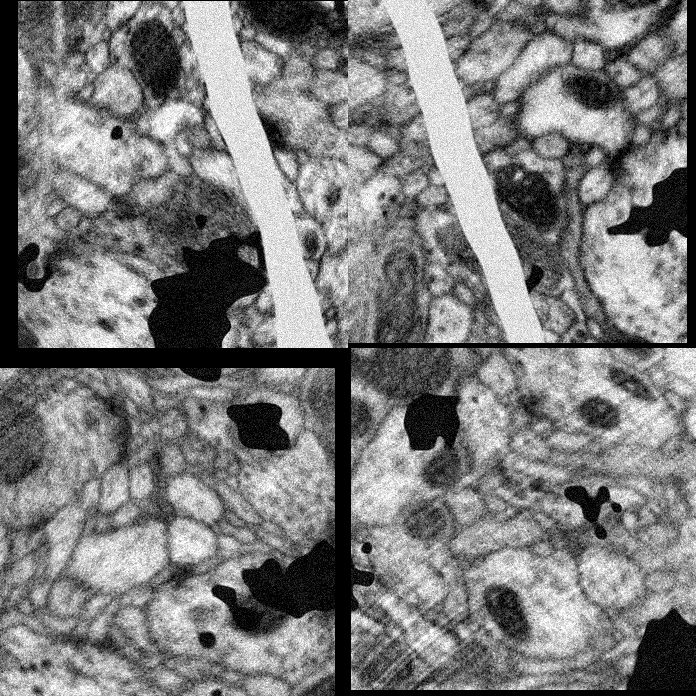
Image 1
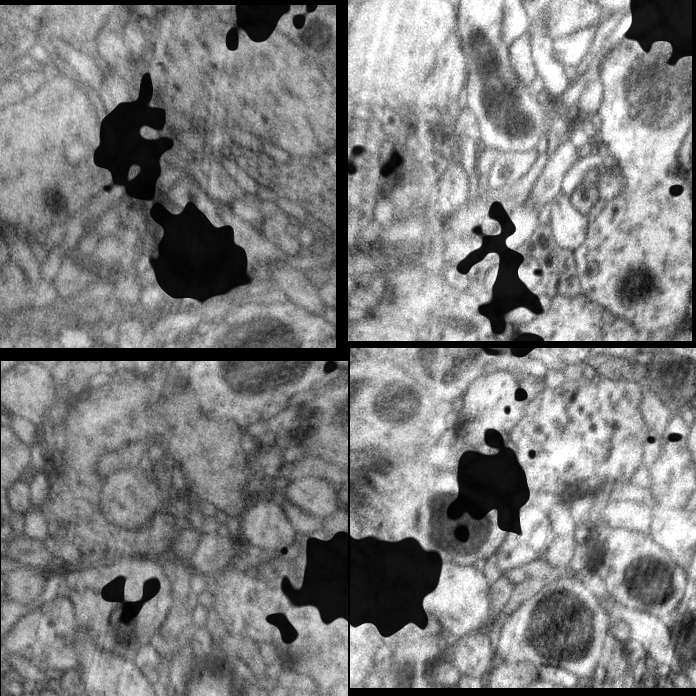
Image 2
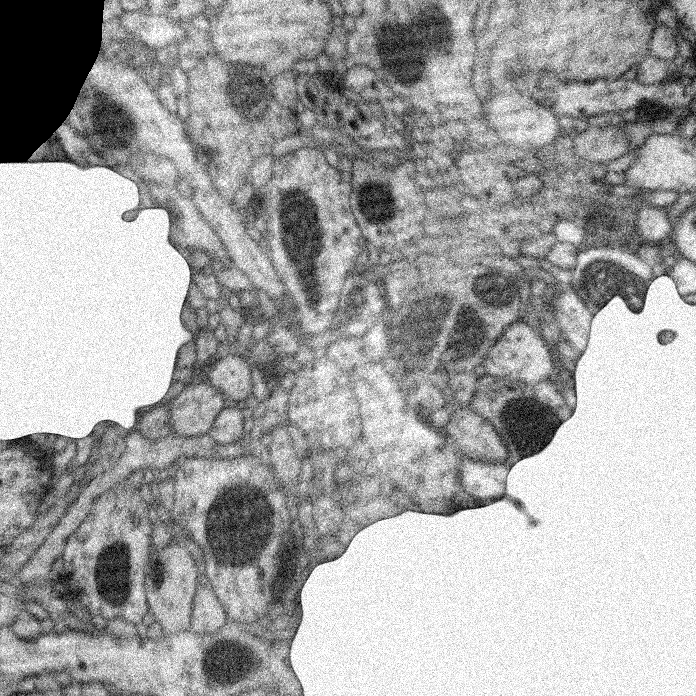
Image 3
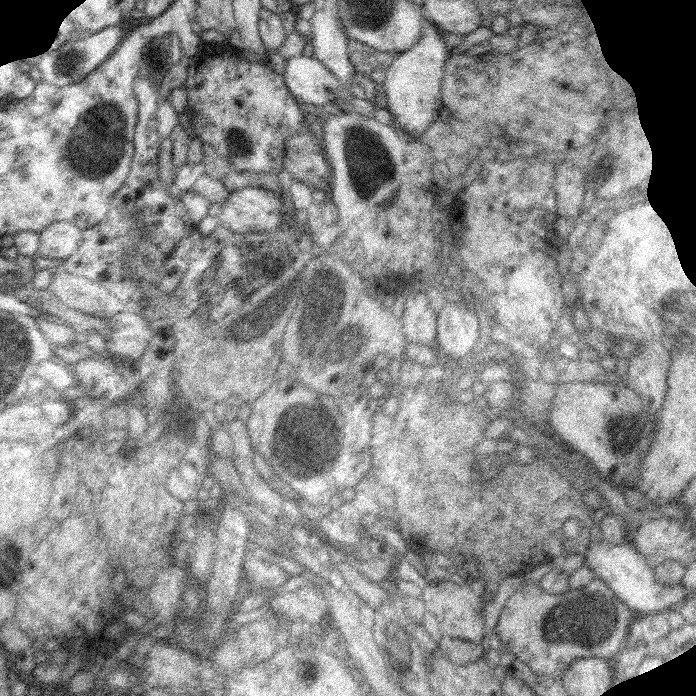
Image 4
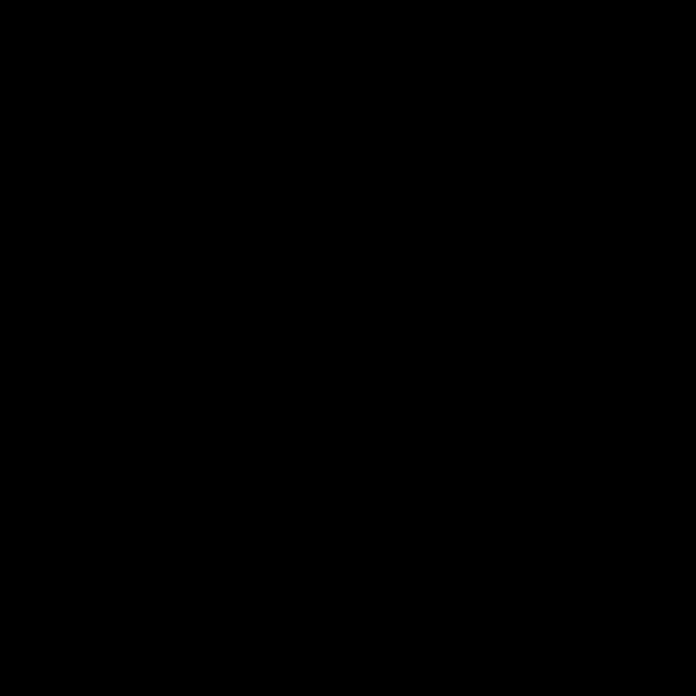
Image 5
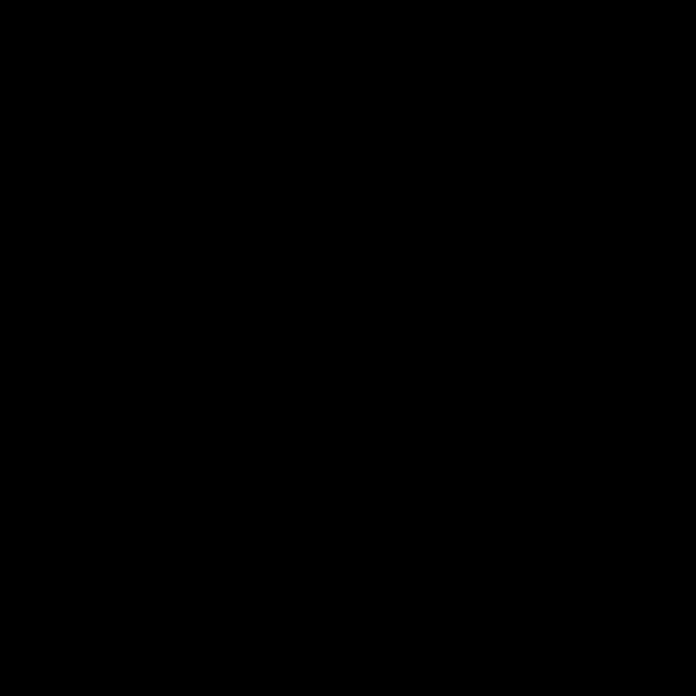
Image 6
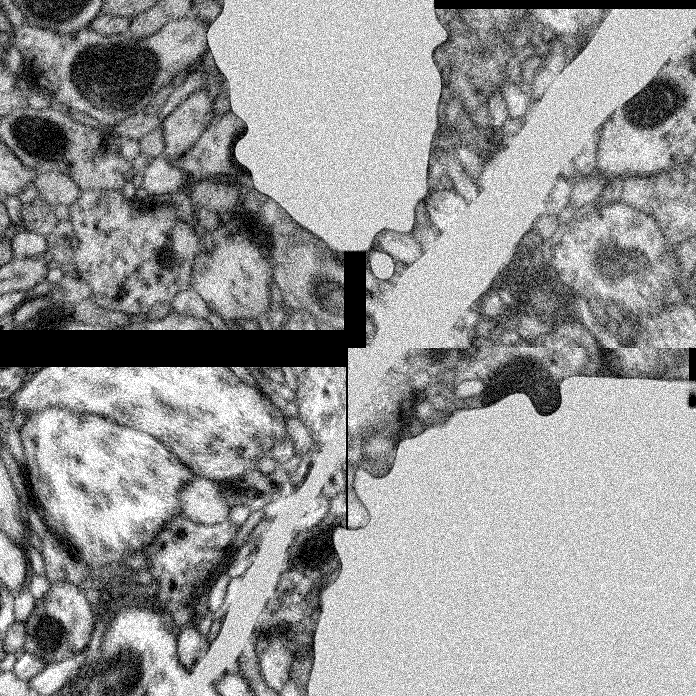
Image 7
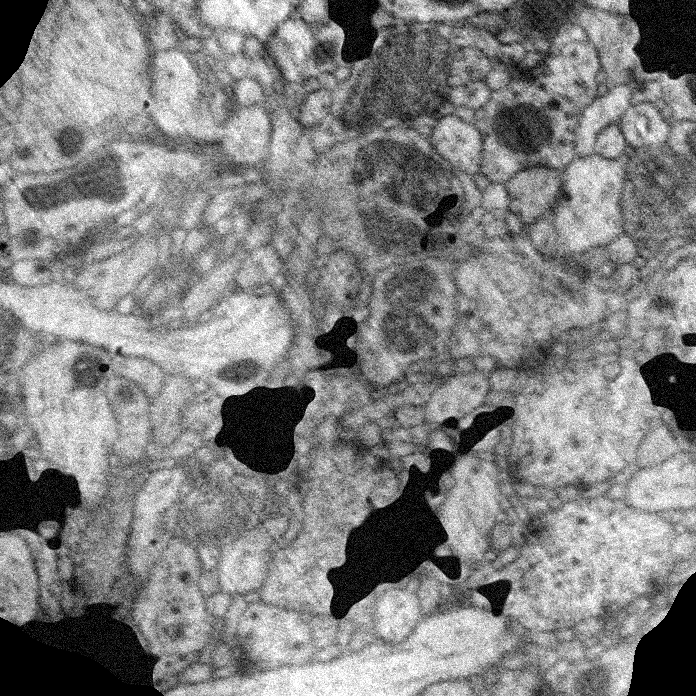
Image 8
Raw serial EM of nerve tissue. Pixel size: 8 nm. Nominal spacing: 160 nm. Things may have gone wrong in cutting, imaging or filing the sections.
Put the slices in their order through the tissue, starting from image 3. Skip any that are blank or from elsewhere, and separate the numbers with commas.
3, 1, 8, 4, 2, 7

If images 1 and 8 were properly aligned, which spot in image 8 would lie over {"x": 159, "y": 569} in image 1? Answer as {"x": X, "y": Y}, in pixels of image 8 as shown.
{"x": 489, "y": 467}

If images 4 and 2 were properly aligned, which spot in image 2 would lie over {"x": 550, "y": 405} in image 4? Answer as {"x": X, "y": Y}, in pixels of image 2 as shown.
{"x": 169, "y": 556}

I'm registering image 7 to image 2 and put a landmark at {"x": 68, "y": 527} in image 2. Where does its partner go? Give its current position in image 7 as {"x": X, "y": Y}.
{"x": 686, "y": 209}

